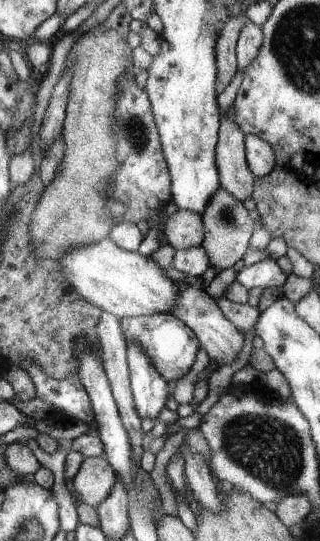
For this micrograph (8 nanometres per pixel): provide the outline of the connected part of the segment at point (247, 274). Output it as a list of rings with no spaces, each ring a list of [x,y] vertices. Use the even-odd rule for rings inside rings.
[[[265,259],[250,267],[239,266],[236,280],[248,290],[253,287],[281,287],[287,281],[287,273],[282,271],[274,259]]]

